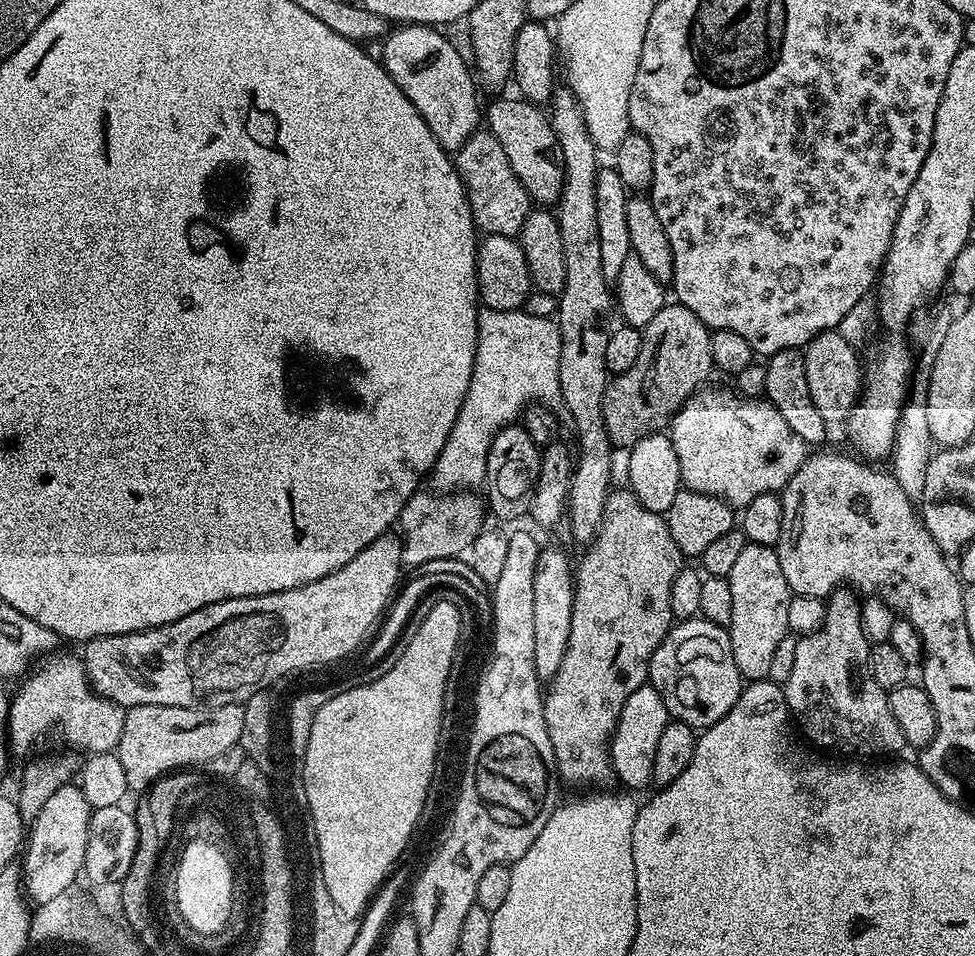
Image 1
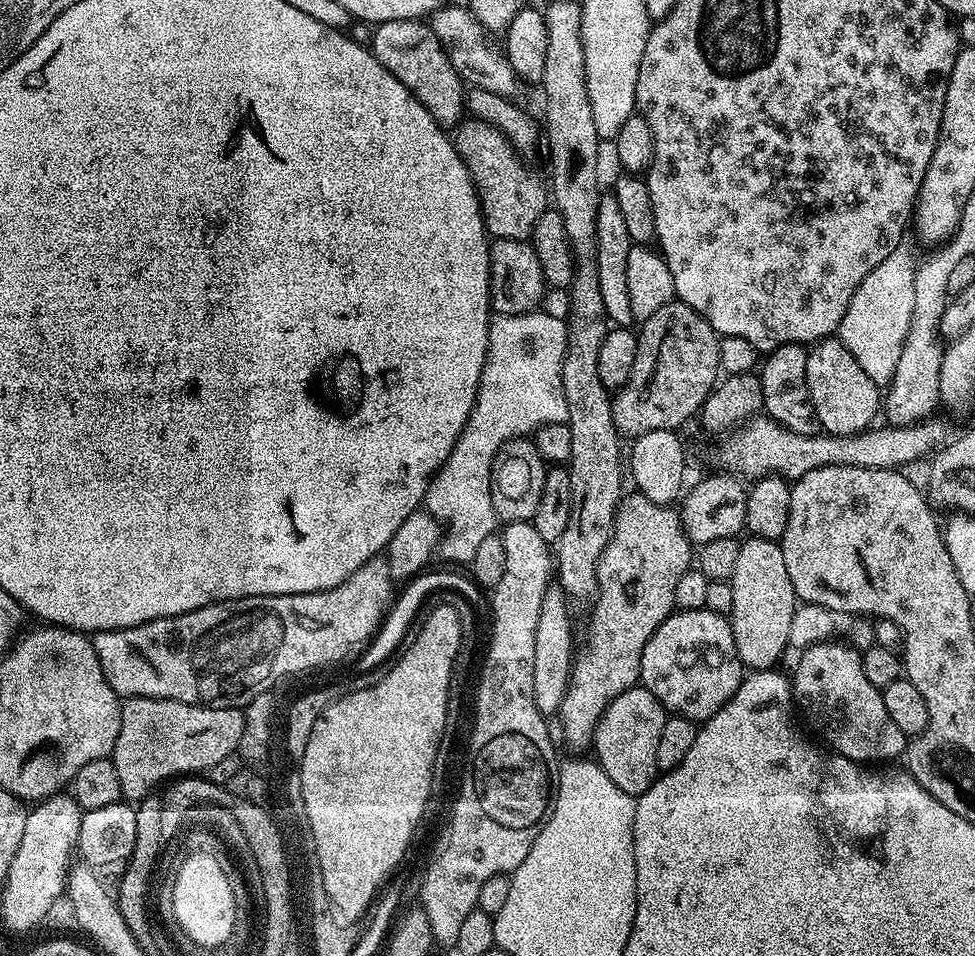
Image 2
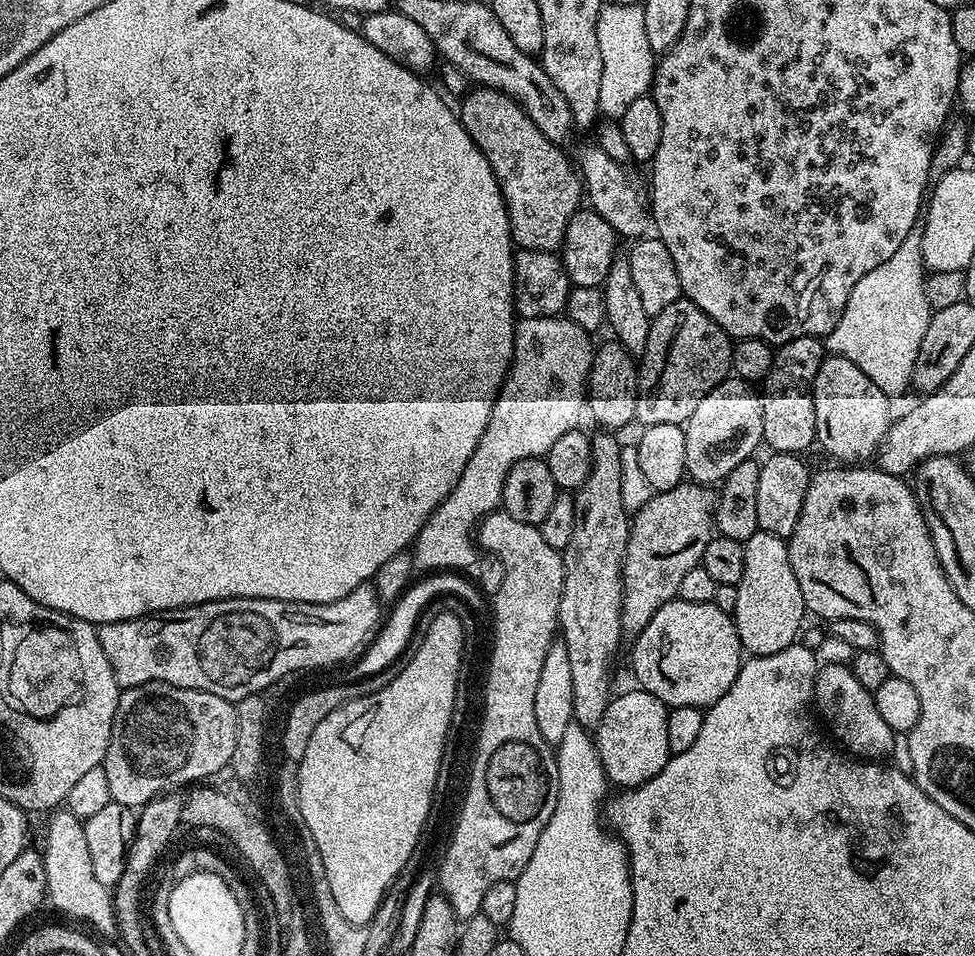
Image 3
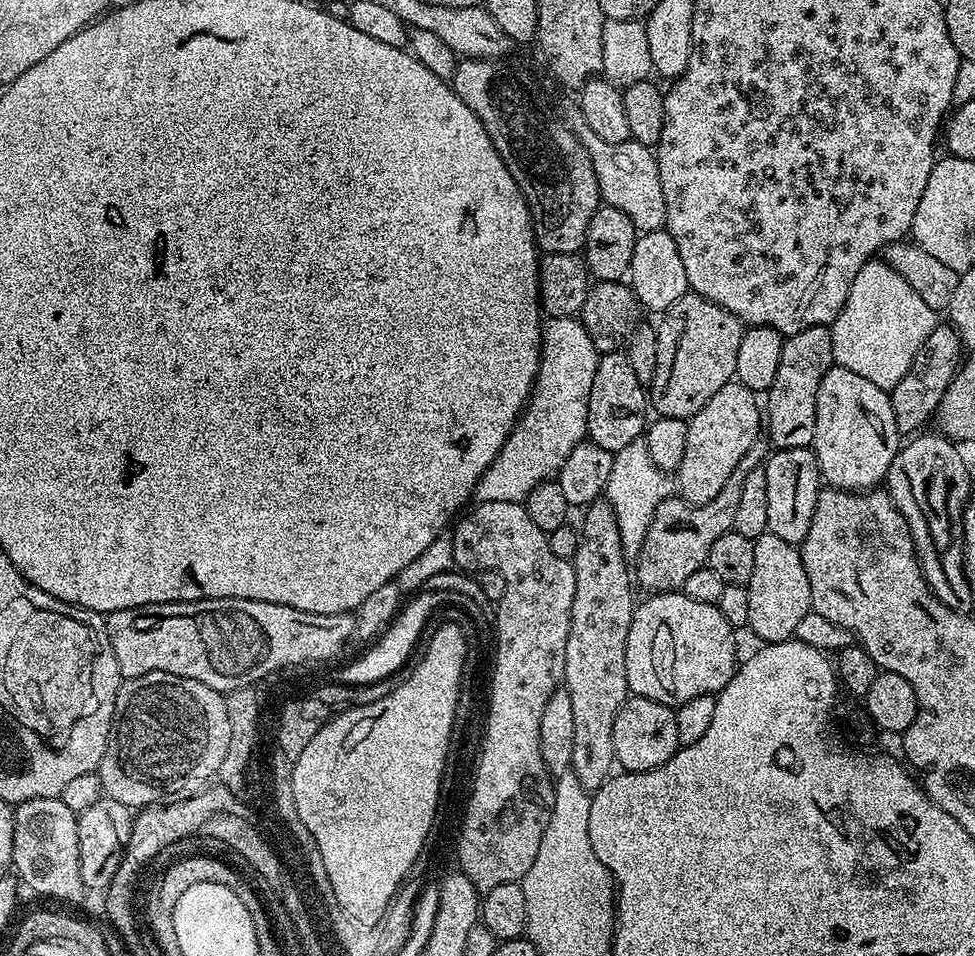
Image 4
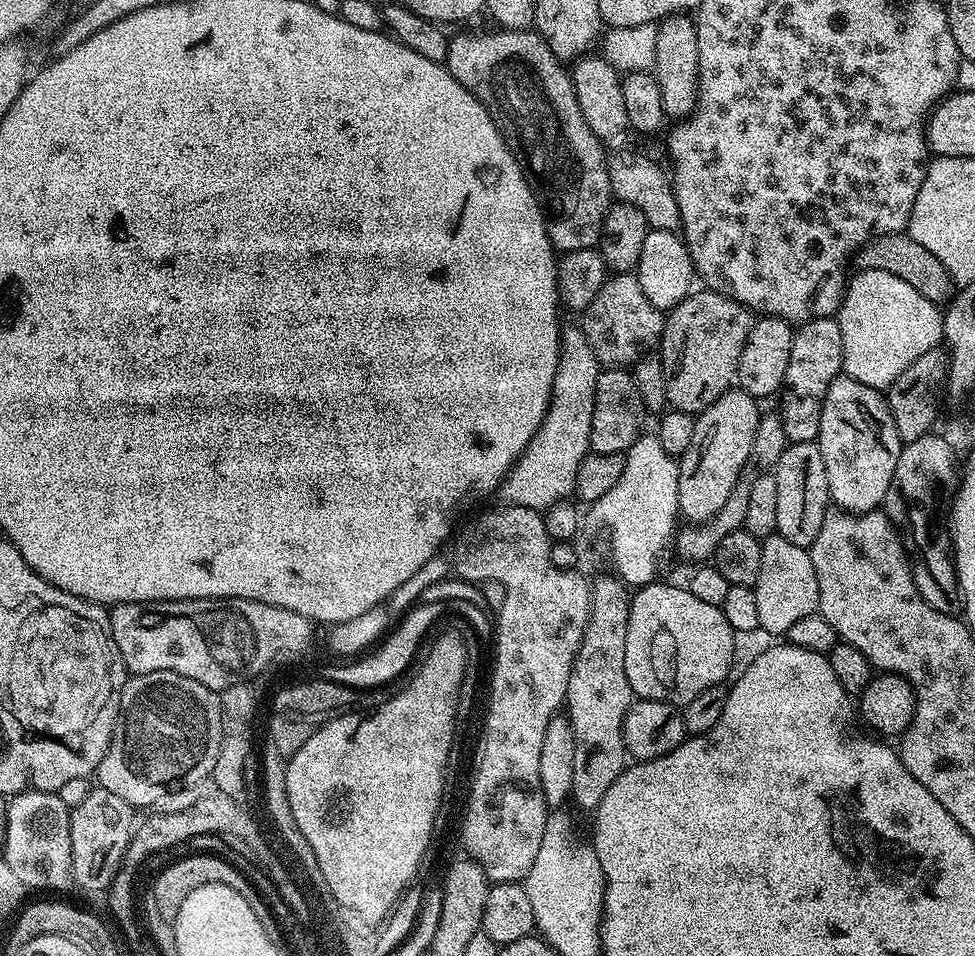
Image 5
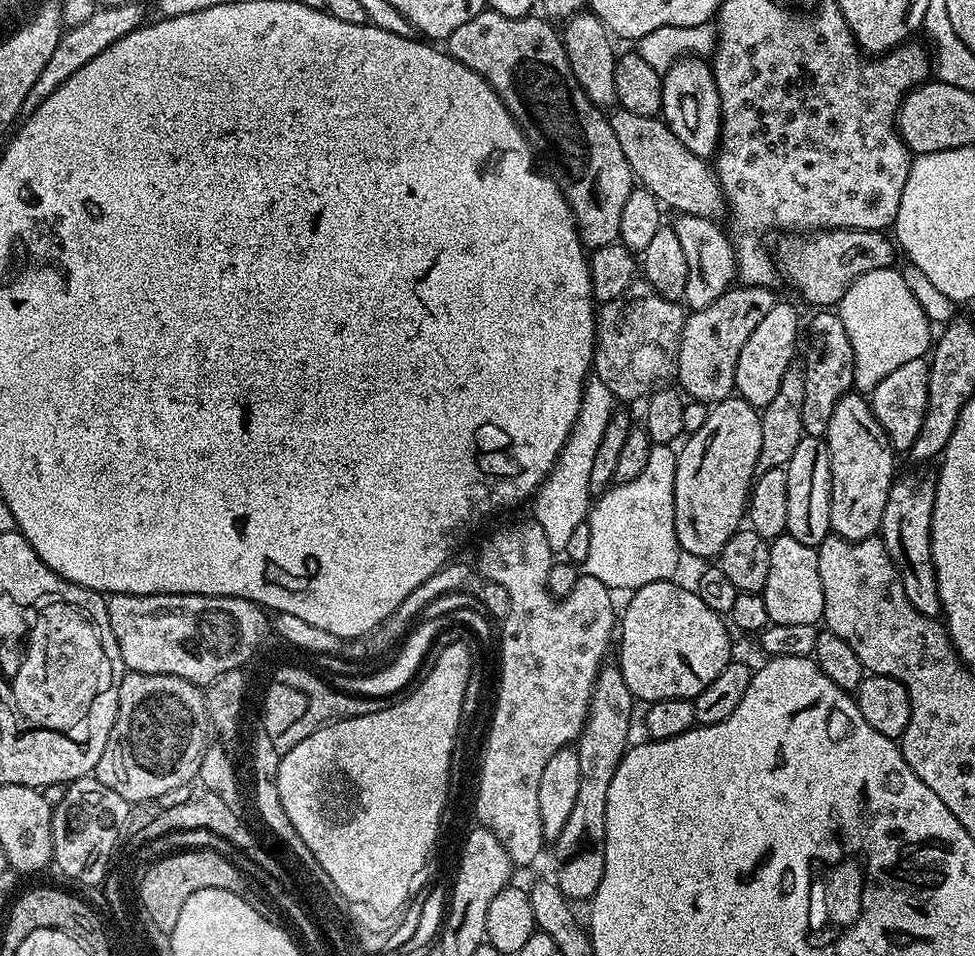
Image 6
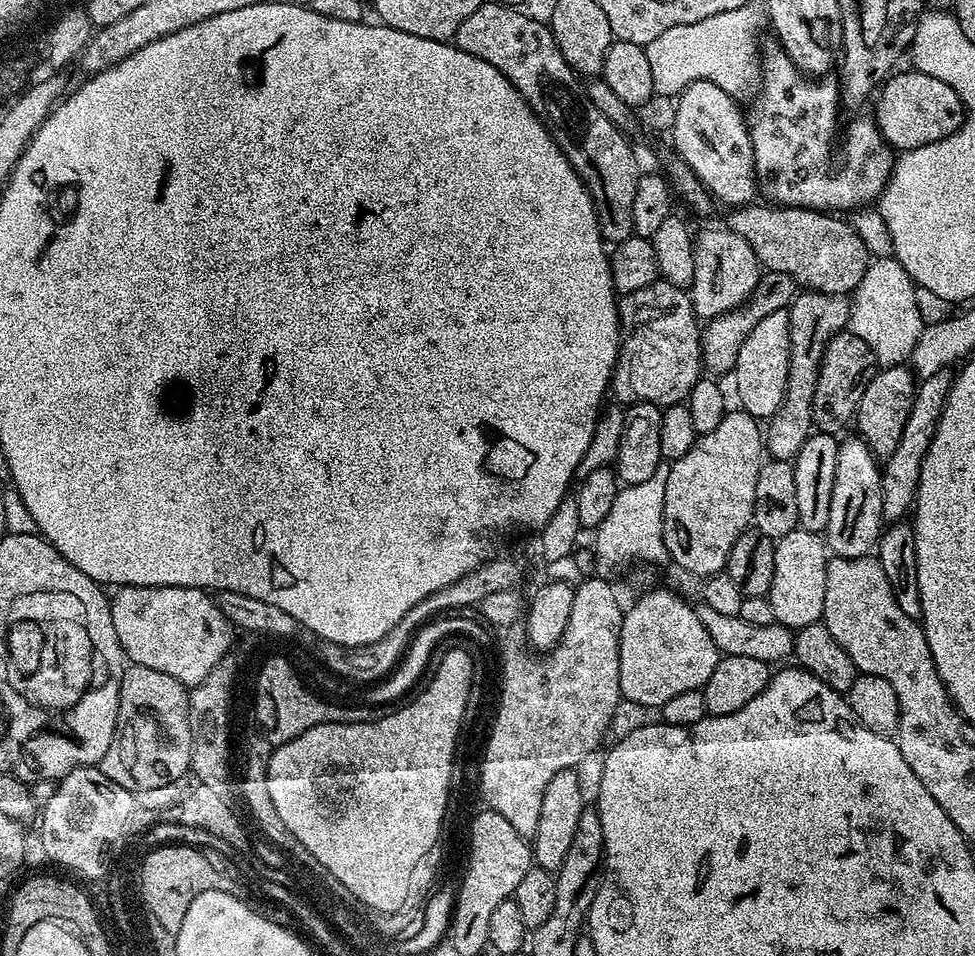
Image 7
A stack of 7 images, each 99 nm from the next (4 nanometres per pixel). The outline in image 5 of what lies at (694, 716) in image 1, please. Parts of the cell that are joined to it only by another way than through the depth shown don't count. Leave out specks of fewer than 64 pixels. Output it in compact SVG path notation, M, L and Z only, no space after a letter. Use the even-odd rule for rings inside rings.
M653 582L645 584L631 597L628 609L630 618L626 630L626 678L639 699L683 706L698 698L706 686L723 684L729 679L728 671L732 668L732 655L736 652L738 636L732 631L730 622L726 622L723 607L709 606L694 598L687 587L675 588L672 584Z

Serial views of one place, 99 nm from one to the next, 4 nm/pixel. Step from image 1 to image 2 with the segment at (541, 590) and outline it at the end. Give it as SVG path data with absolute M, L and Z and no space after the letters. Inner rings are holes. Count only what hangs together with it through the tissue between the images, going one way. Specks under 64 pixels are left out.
M559 586L549 587L542 602L542 614L538 616L538 634L534 636L534 702L546 718L559 713L566 698L568 683L572 677L574 651L572 652L572 616L568 613L569 597Z

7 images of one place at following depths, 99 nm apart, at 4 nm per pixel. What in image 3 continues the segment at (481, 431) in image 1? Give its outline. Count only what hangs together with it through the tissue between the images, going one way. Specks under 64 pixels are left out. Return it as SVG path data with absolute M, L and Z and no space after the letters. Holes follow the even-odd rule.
M563 315L543 316L542 318L523 318L515 325L514 331L514 354L512 355L512 364L508 368L508 377L504 379L504 384L500 388L499 394L496 395L494 402L494 410L490 414L490 422L486 426L486 430L482 434L482 438L478 442L478 446L474 450L474 454L470 454L470 462L466 462L466 470L462 470L462 478L458 478L458 482L454 486L454 490L450 490L450 494L441 504L430 514L430 518L422 526L422 530L416 536L414 543L410 548L413 569L420 568L424 574L435 574L441 570L464 570L462 568L471 569L478 560L478 544L474 539L474 533L477 531L478 525L484 517L497 511L501 507L500 499L502 498L502 486L506 482L506 474L510 474L510 470L518 462L523 460L534 460L537 458L547 457L550 446L554 446L554 442L558 442L558 438L562 438L562 434L566 434L566 430L574 430L581 423L580 415L586 412L586 389L588 386L588 371L592 365L592 353L594 344L591 344L589 333L582 330L582 326L575 324L573 320L565 318Z

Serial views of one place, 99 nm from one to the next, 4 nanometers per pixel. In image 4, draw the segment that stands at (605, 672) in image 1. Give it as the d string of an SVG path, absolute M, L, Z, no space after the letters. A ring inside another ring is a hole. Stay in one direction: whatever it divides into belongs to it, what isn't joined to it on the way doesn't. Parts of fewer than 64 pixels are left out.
M757 438L754 446L750 446L750 450L742 454L742 462L734 466L726 486L718 490L718 498L710 502L690 504L676 494L662 501L653 516L644 544L634 560L634 580L639 587L641 584L645 588L645 593L675 592L683 589L686 578L690 578L694 570L707 565L710 546L714 546L714 541L722 538L722 534L733 531L734 514L738 510L746 478L765 463L769 452L769 441Z

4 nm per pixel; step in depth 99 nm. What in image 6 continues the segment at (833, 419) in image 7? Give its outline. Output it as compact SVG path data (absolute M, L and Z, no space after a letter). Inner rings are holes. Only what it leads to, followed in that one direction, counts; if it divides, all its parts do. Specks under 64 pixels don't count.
M820 310L815 314L817 316L809 324L807 321L808 349L802 352L802 371L806 384L806 394L802 397L802 426L805 436L823 437L830 426L830 414L834 412L834 406L853 391L854 351L835 311Z

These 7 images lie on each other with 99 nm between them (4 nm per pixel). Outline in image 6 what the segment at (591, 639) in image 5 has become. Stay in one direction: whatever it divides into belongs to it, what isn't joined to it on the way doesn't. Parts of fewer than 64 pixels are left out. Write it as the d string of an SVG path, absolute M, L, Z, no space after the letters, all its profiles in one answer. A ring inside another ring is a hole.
M619 663L601 664L584 728L574 744L578 754L578 795L566 827L554 842L556 856L560 859L560 869L554 873L554 879L572 898L577 896L587 901L598 890L598 882L602 882L606 862L606 794L610 790L610 778L614 778L614 770L618 770L618 762L622 762L630 747L628 731L632 728L632 704L634 697L622 678Z

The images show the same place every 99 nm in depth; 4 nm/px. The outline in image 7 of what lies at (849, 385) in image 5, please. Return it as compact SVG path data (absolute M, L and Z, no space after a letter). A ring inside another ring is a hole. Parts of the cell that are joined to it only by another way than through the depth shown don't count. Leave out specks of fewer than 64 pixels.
M845 435L838 443L838 466L834 470L834 494L830 498L830 522L826 544L835 555L858 558L869 555L877 547L882 525L881 465L859 435Z

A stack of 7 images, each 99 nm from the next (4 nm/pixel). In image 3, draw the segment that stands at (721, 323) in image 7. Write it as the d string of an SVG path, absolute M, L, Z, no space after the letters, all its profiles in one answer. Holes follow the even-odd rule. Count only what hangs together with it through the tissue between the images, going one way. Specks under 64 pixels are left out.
M678 299L651 317L646 350L638 357L636 420L641 425L687 424L698 402L732 372L733 337L718 326L694 302Z

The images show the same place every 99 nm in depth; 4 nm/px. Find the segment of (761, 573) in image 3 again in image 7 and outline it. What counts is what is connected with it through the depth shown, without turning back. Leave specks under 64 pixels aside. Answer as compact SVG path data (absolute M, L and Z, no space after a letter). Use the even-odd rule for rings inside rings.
M797 526L793 532L775 541L774 582L770 582L767 600L774 610L775 623L793 630L821 623L826 602L826 566L830 559L821 533Z

